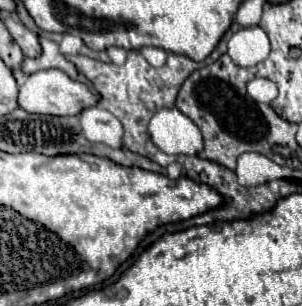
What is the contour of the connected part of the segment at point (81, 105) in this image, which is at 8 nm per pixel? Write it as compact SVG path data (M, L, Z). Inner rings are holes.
M40 70L26 78L18 92L18 106L30 114L52 114L52 116L76 116L80 110L94 106L98 94L92 94L86 84L72 80L62 70Z

